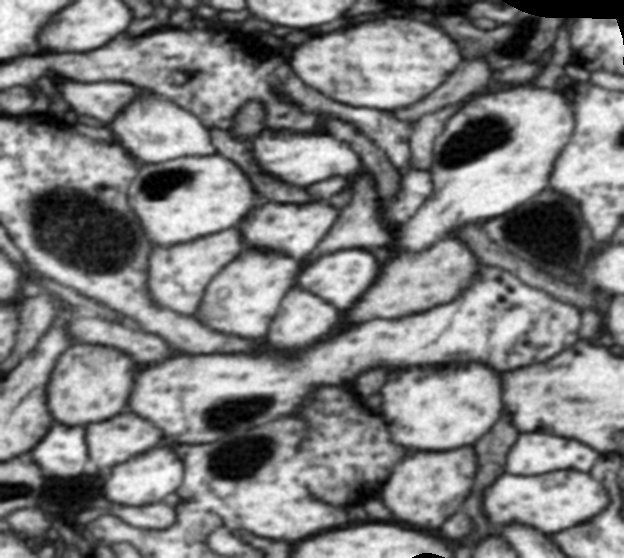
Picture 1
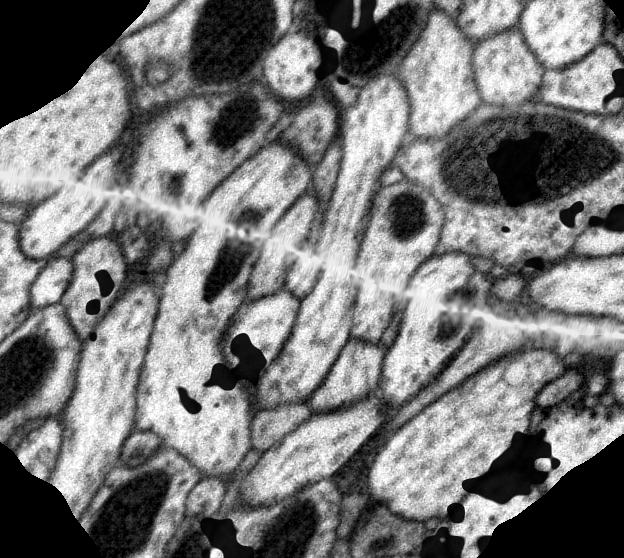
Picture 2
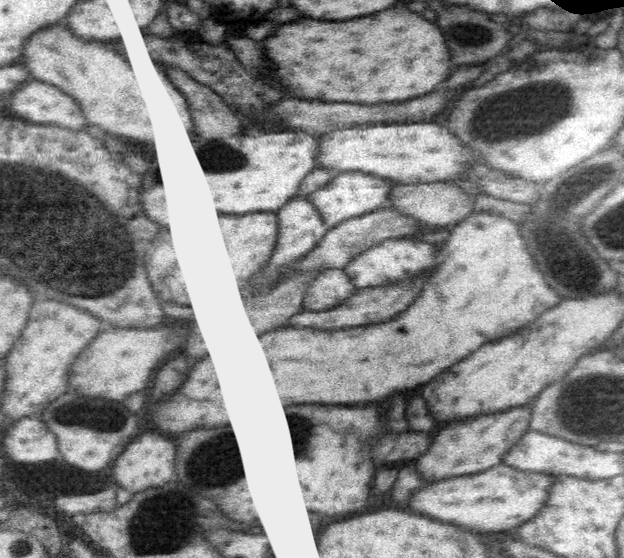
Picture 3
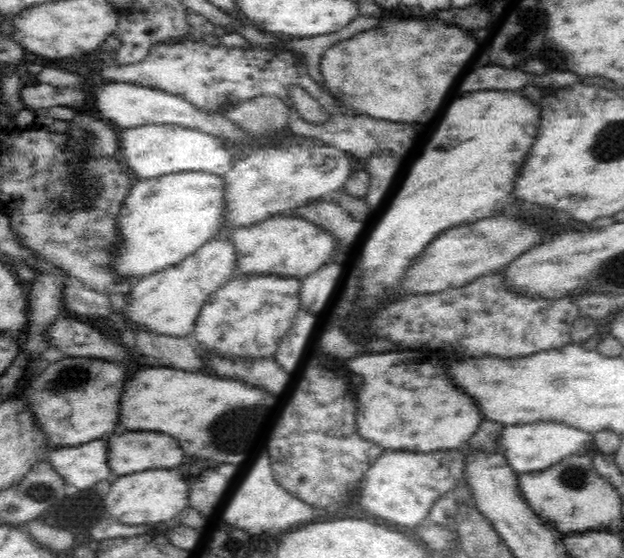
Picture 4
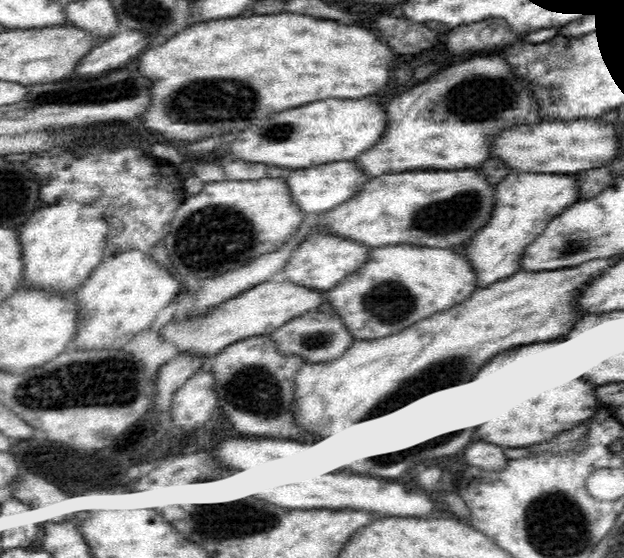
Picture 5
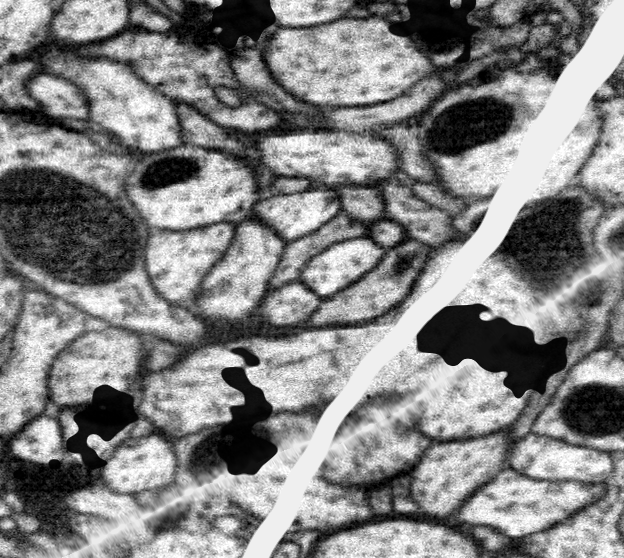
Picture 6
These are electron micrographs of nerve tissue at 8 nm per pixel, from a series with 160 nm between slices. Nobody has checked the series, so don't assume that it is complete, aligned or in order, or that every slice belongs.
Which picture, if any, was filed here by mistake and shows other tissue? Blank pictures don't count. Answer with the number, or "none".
none

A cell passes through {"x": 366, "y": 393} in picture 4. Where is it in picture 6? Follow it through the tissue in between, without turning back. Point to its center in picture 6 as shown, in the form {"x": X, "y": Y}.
{"x": 456, "y": 406}

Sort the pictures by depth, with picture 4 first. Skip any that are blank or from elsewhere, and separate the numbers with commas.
4, 1, 6, 3, 2, 5

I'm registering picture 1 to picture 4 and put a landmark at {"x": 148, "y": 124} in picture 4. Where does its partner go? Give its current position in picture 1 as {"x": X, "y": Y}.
{"x": 142, "y": 120}

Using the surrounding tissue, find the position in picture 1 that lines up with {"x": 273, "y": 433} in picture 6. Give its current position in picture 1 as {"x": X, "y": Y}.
{"x": 287, "y": 432}

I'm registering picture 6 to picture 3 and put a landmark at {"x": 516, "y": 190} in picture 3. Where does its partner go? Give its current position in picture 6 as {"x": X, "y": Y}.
{"x": 485, "y": 191}

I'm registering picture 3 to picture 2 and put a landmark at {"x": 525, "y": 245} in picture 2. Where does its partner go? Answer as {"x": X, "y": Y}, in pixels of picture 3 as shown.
{"x": 112, "y": 161}

